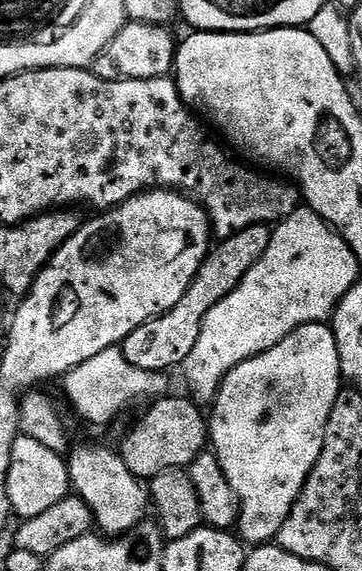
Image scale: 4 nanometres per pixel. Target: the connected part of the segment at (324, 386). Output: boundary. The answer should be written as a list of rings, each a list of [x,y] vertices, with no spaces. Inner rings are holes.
[[[324,322],[296,328],[268,352],[240,363],[226,374],[212,403],[214,411],[208,414],[208,438],[228,484],[232,484],[232,492],[238,497],[236,530],[243,543],[270,544],[277,539],[288,512],[304,488],[306,477],[320,456],[328,416],[343,386],[336,336]]]

